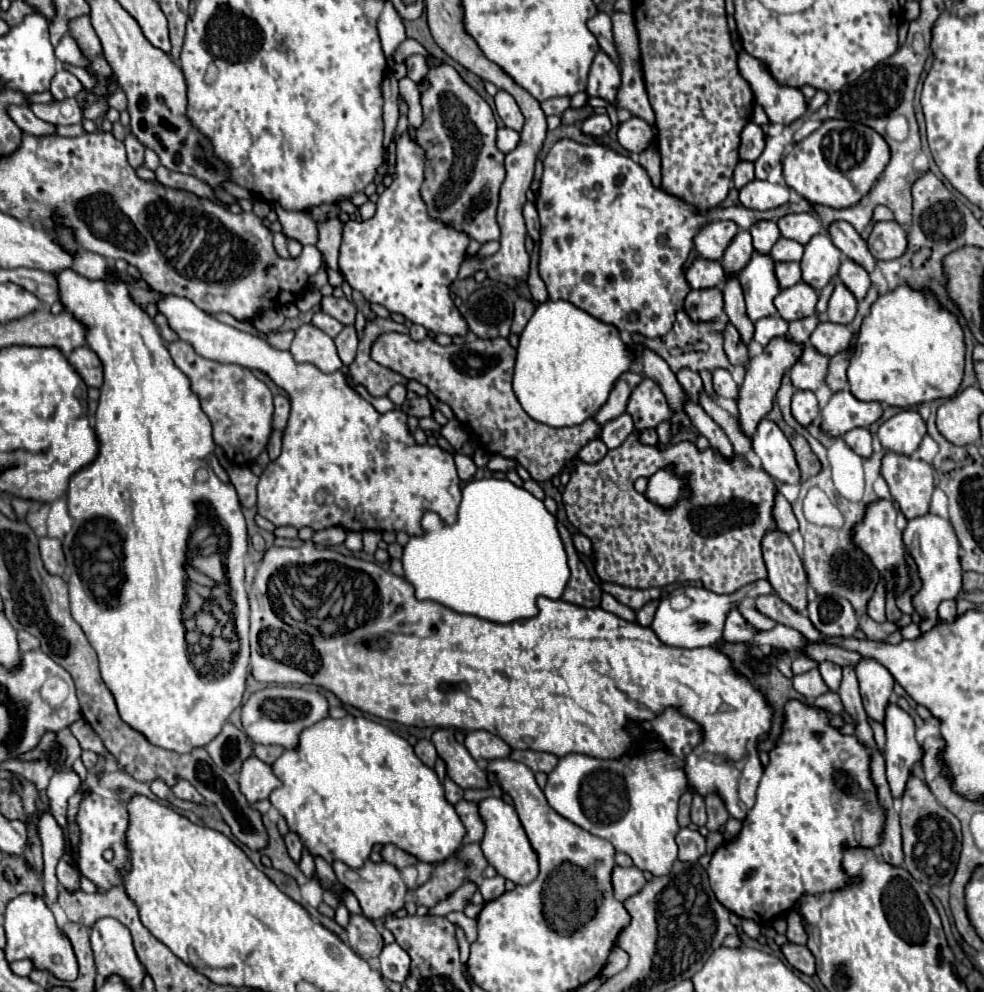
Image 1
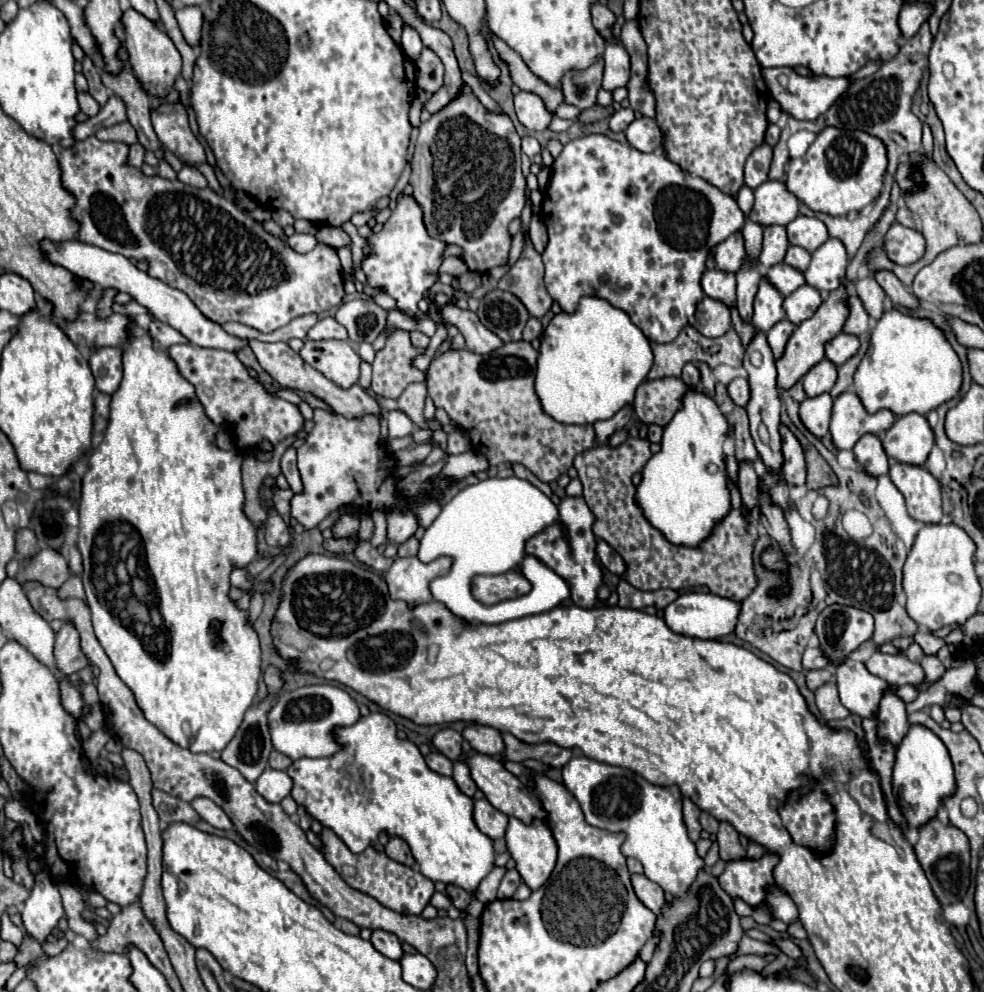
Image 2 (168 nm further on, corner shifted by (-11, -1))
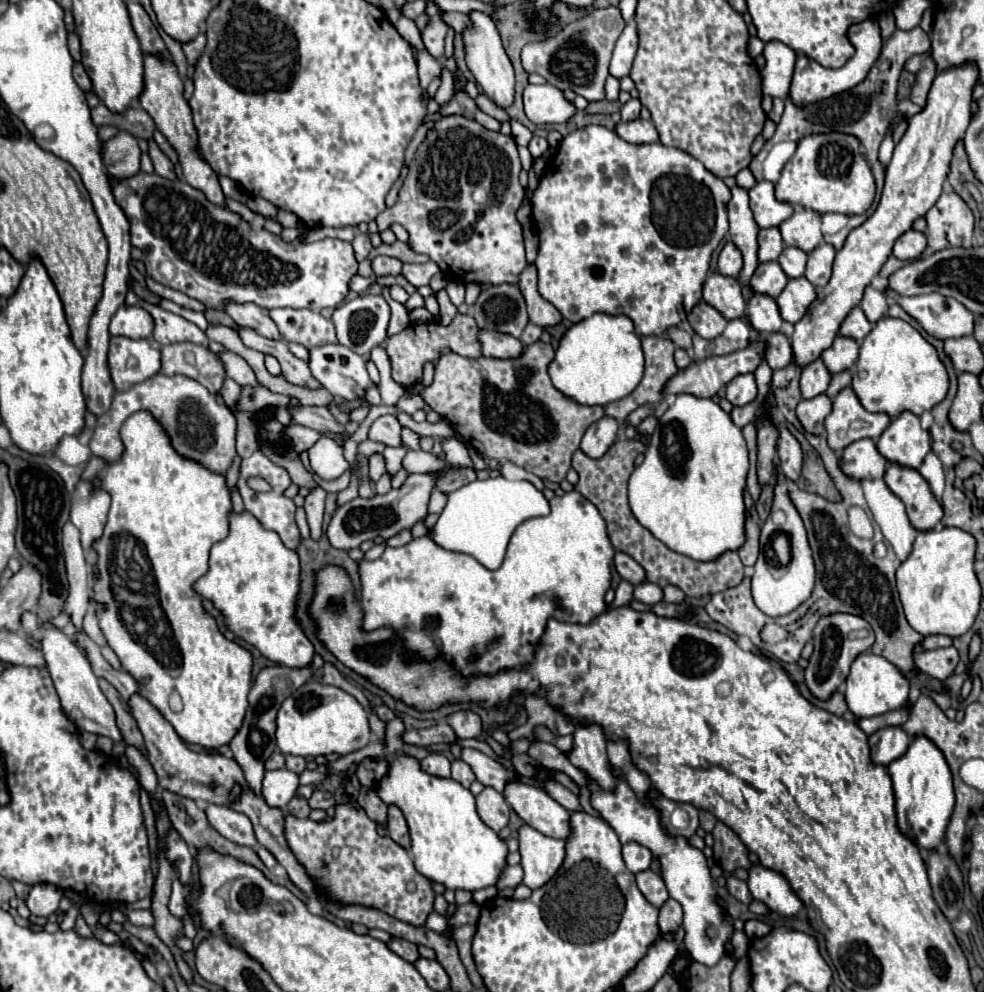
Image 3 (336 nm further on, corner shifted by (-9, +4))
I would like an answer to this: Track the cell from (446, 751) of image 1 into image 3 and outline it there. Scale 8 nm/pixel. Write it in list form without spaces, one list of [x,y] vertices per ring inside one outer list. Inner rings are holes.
[[[508,783],[504,797],[508,805],[542,835],[564,841],[570,837],[570,811],[556,803],[546,791],[526,783]]]

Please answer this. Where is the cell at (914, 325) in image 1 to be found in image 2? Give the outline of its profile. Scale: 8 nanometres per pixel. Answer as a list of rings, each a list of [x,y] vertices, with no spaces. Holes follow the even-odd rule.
[[[892,308],[882,314],[872,330],[870,348],[854,374],[854,388],[870,414],[882,408],[898,416],[910,412],[926,414],[958,396],[962,388],[962,362],[944,332],[930,318],[904,316]]]

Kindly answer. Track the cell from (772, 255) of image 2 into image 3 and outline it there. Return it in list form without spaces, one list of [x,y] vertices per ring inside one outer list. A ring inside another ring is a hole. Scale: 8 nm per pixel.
[[[776,227],[772,229],[760,229],[758,233],[758,261],[776,261],[778,255],[784,249],[784,241],[780,237],[780,231]]]

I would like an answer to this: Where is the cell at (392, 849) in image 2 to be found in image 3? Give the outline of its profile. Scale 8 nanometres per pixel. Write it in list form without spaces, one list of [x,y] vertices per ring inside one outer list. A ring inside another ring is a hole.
[[[390,805],[388,807],[388,833],[390,837],[402,845],[404,849],[410,847],[410,833],[408,833],[408,825],[406,825],[406,819],[402,815],[402,811],[396,807],[396,805]]]

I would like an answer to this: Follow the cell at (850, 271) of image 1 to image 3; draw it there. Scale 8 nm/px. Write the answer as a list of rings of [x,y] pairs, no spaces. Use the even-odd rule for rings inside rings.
[[[866,287],[864,297],[860,301],[860,307],[864,311],[864,315],[868,317],[870,323],[876,323],[878,319],[882,319],[886,315],[888,303],[886,303],[886,295],[882,291],[876,291],[872,287]]]

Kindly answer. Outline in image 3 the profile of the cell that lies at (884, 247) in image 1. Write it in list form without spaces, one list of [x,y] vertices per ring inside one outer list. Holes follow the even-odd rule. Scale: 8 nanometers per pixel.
[[[908,231],[904,233],[896,243],[894,243],[894,255],[898,259],[904,259],[904,261],[914,261],[922,255],[922,251],[926,249],[926,237],[924,233],[918,233],[918,231]]]

